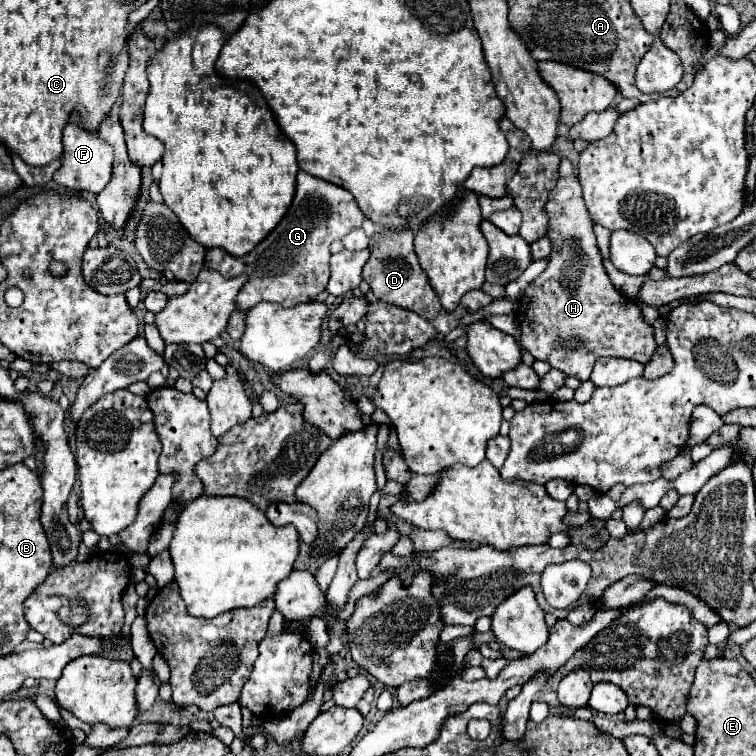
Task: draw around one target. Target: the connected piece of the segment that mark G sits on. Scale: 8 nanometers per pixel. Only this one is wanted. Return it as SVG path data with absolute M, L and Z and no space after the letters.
M299 171L295 199L277 229L273 229L273 233L243 259L233 259L233 255L221 249L207 249L205 265L221 273L225 279L239 275L249 277L235 299L237 311L241 313L247 313L261 301L279 303L283 307L309 303L327 287L331 257L329 245L335 239L343 239L353 229L359 229L363 219L365 217L349 191Z

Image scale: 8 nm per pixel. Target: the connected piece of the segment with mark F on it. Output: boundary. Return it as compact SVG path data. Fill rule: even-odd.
M73 115L75 119L71 119L69 125L63 129L63 157L61 167L53 175L53 181L69 191L91 191L97 195L105 189L105 185L111 179L113 149L97 133L85 133L85 129L79 127L79 115Z

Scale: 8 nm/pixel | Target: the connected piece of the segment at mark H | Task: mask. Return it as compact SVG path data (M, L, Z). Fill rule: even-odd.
M575 175L561 177L555 185L555 189L549 193L549 201L545 205L547 215L549 215L549 239L553 243L553 255L549 261L549 267L529 283L525 295L519 301L517 307L517 321L521 327L521 343L523 347L539 361L547 361L551 367L563 371L569 377L577 377L579 381L587 381L591 377L593 365L599 357L625 357L625 359L635 359L641 363L647 363L655 351L655 339L653 339L653 327L643 321L641 309L625 299L613 283L609 281L603 259L593 235L593 221L589 217L589 211L583 203L583 189L581 183L577 181ZM579 339L577 347L565 347L557 345L557 341L571 341Z

